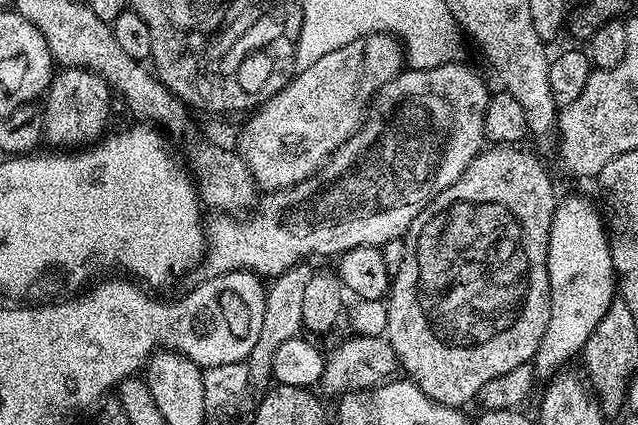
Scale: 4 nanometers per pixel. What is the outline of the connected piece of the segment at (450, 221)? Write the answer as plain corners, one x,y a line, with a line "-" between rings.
490,146
478,153
472,161
441,194
430,203
427,208
410,224
404,237
406,249
400,270
394,277
388,293
387,328
385,338
390,341
395,358
401,371
428,398
449,408
462,408
469,400
477,397
480,386
484,382
496,378
499,374
508,374
508,370
516,370
516,366
530,364
536,350
544,338
544,330
548,328
548,314
550,313
550,287
548,286
548,234
552,226
552,218
556,207
554,184
546,173
546,168
530,152
525,152
522,146

